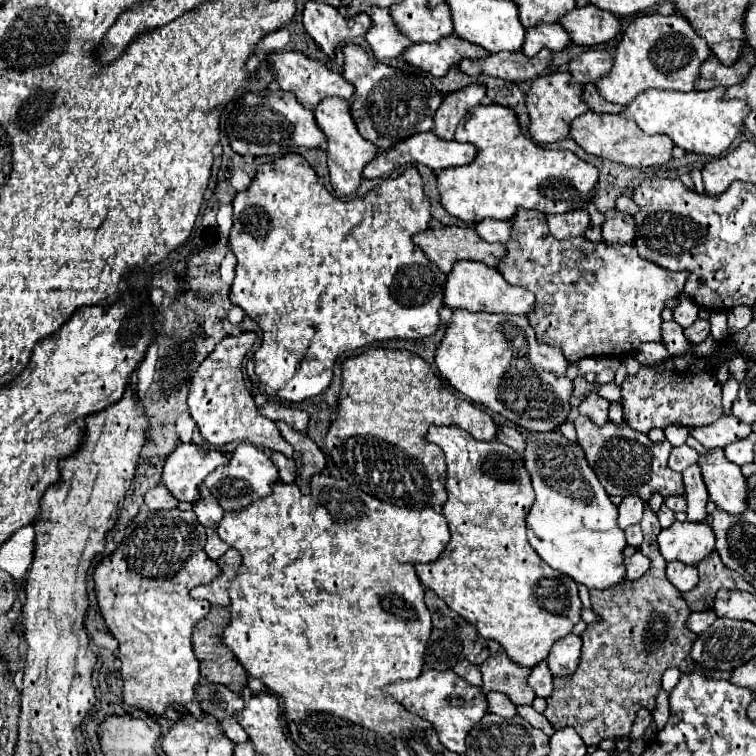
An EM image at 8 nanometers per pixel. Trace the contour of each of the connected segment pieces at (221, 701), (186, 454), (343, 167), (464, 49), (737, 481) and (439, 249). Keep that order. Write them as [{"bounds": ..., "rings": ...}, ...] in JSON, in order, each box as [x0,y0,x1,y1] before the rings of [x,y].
[{"bounds":[196,682,248,742],"rings":[[[202,682],[196,688],[196,692],[202,710],[222,722],[222,728],[228,734],[228,738],[232,738],[234,742],[248,742],[248,734],[236,720],[236,714],[244,708],[244,700],[238,694],[234,694],[226,686],[208,682]]]},{"bounds":[162,444,228,502],"rings":[[[178,444],[164,462],[162,482],[178,500],[198,502],[198,486],[210,472],[224,464],[228,464],[228,456],[218,450],[208,450],[196,444]]]},{"bounds":[314,98,380,198],"rings":[[[324,98],[324,102],[320,102],[320,106],[314,108],[314,114],[316,114],[318,126],[326,134],[326,144],[328,144],[326,154],[328,154],[330,182],[332,182],[334,194],[338,198],[348,198],[352,192],[358,190],[358,186],[362,182],[362,170],[366,168],[368,162],[372,162],[376,158],[380,148],[376,148],[372,142],[368,142],[366,138],[360,136],[356,124],[354,124],[348,100],[344,100],[344,98]]]},{"bounds":[404,36,488,76],"rings":[[[458,36],[442,38],[434,44],[414,44],[404,52],[404,60],[434,76],[446,76],[448,70],[464,58],[486,58],[488,52],[476,44],[464,42]]]},{"bounds":[698,448,748,516],"rings":[[[722,448],[708,450],[708,454],[698,458],[698,464],[702,468],[710,500],[716,504],[716,508],[734,516],[744,514],[748,510],[748,486],[746,478],[740,472],[740,466],[726,460]]]},{"bounds":[416,226,508,274],"rings":[[[442,226],[442,228],[428,228],[424,234],[416,234],[416,244],[428,254],[428,258],[446,274],[452,270],[452,266],[458,260],[472,260],[472,262],[482,262],[490,268],[498,268],[498,262],[506,258],[508,250],[504,244],[488,244],[484,242],[474,228],[470,226]]]}]

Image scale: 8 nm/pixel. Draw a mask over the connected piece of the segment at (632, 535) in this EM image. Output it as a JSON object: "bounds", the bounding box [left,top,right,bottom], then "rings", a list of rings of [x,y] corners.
{"bounds":[624,524,642,548],"rings":[[[632,524],[632,526],[628,526],[624,532],[626,532],[626,542],[628,542],[630,546],[638,548],[640,542],[642,542],[642,528],[640,528],[640,524]]]}

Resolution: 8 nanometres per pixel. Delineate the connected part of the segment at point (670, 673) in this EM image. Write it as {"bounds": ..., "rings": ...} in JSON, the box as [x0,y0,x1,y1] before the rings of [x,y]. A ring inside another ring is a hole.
{"bounds":[662,668,681,694],"rings":[[[669,668],[662,676],[662,688],[669,694],[671,689],[678,683],[681,672],[677,668]]]}

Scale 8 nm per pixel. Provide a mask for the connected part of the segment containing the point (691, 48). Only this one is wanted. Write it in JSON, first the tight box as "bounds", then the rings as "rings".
{"bounds":[596,14,712,104],"rings":[[[648,14],[636,18],[624,32],[622,40],[616,46],[614,66],[606,78],[596,82],[598,92],[616,104],[630,104],[638,94],[660,88],[660,90],[694,90],[694,84],[700,76],[700,66],[712,56],[712,50],[704,38],[696,34],[690,22],[684,16],[672,14]]]}

